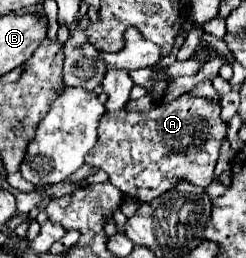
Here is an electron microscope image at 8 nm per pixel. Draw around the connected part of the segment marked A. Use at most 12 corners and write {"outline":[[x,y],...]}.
{"outline":[[185,93],[105,113],[85,163],[141,203],[213,181],[227,123]]}

